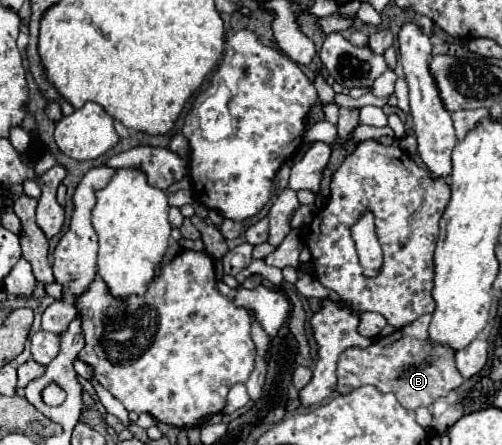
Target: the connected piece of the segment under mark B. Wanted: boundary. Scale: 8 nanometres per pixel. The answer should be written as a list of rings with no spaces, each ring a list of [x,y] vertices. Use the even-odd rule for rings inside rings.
[[[422,315],[418,317],[414,323],[394,331],[388,337],[380,337],[378,341],[374,341],[370,347],[360,349],[360,347],[350,347],[346,349],[340,359],[338,359],[338,393],[346,395],[352,389],[360,387],[360,385],[374,385],[378,387],[378,391],[382,393],[394,393],[400,401],[402,407],[406,409],[416,409],[416,407],[428,407],[430,403],[434,403],[438,397],[446,395],[452,389],[458,389],[462,385],[462,375],[458,373],[456,365],[454,365],[454,351],[446,349],[442,345],[436,345],[428,339],[428,325],[430,325],[432,315]]]

